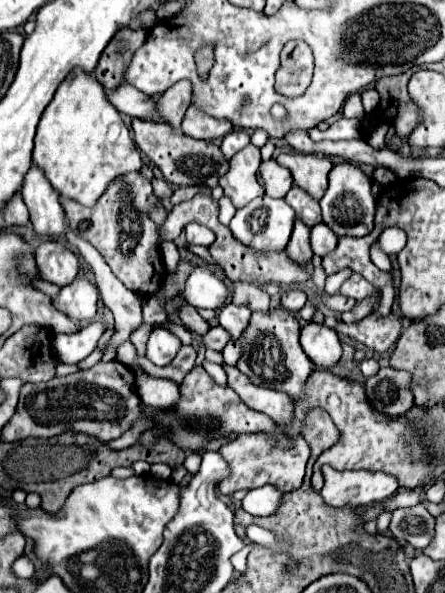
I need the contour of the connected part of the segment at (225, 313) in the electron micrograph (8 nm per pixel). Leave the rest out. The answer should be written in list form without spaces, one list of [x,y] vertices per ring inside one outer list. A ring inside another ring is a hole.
[[[229,303],[219,313],[219,325],[231,335],[231,339],[239,339],[245,325],[249,323],[249,317],[251,317],[251,311],[247,307],[237,307]]]

